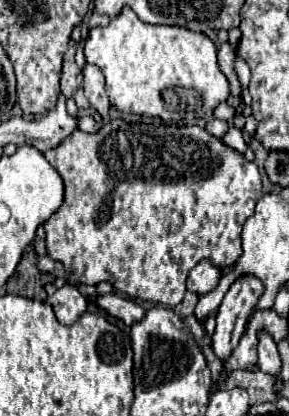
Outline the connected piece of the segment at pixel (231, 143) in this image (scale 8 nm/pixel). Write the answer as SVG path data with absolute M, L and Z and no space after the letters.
M230 127L228 133L222 137L222 141L224 141L228 147L236 149L238 153L244 153L248 148L248 144L242 139L242 135L240 135L240 131L238 131L236 127Z

